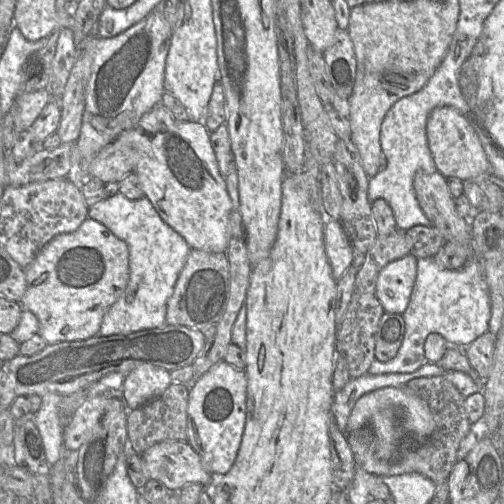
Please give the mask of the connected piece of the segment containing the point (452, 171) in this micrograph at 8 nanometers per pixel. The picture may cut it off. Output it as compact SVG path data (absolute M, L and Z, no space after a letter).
M440 106L431 111L426 125L428 147L437 171L446 178L468 181L480 174L492 173L475 126L480 126L475 115L462 113L452 106Z

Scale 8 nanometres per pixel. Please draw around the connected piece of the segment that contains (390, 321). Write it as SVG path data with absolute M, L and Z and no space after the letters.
M384 312L375 334L375 359L389 362L398 353L405 335L405 321L400 314Z

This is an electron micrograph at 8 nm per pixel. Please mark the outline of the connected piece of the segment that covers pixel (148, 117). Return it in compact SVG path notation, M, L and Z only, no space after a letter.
M158 104L144 114L131 129L122 132L115 140L132 151L134 172L140 186L161 219L181 235L191 249L212 253L226 252L229 240L231 200L225 179L221 176L210 131L203 122L178 121L163 105Z

